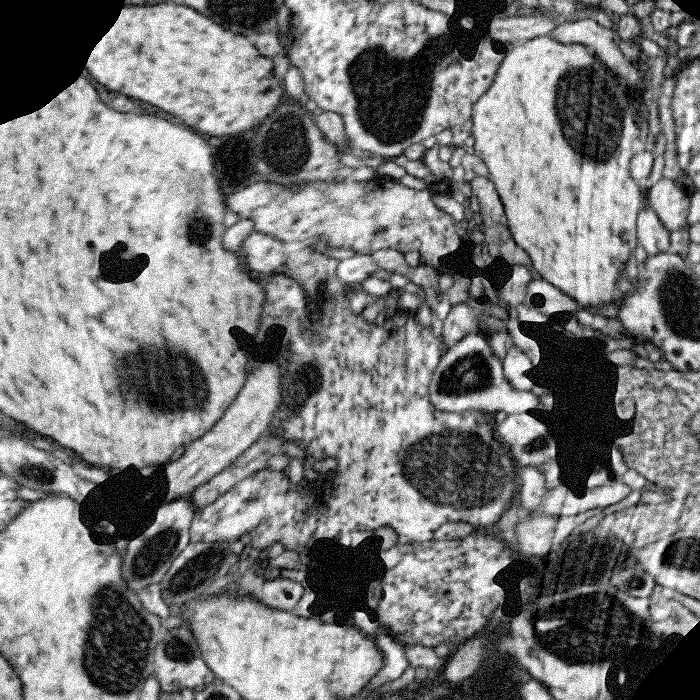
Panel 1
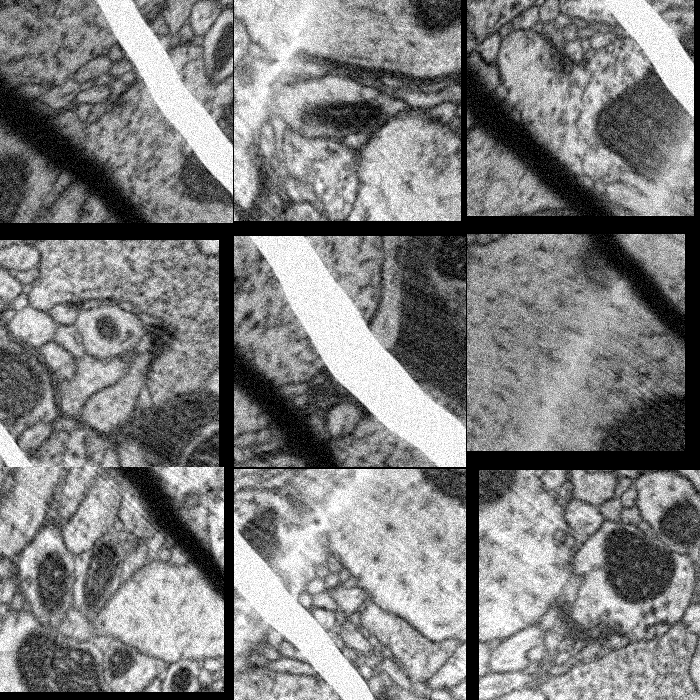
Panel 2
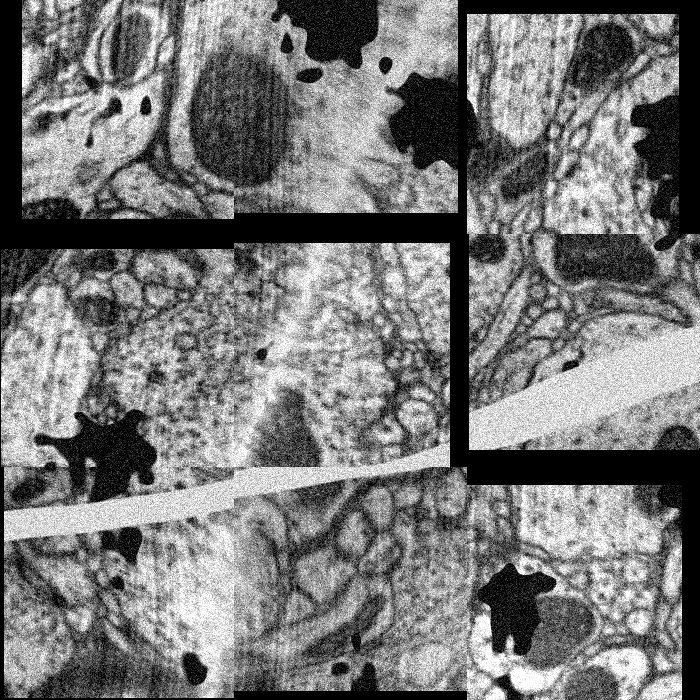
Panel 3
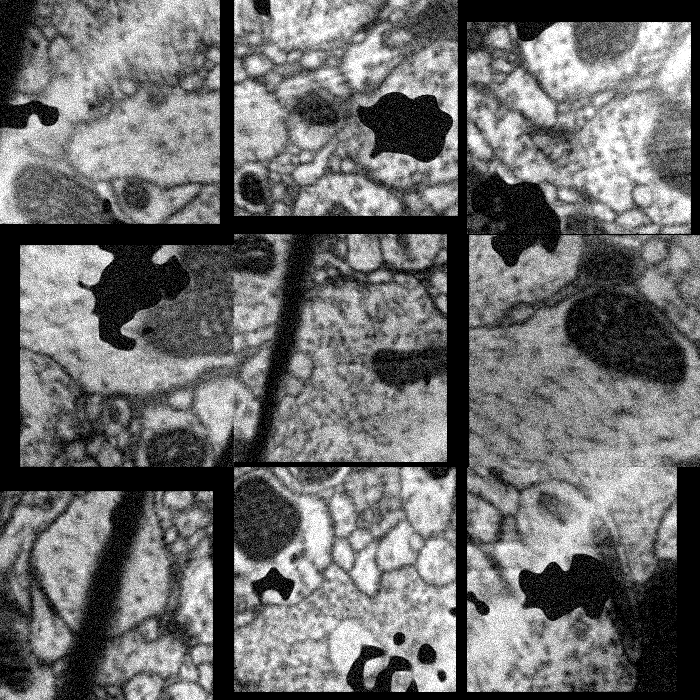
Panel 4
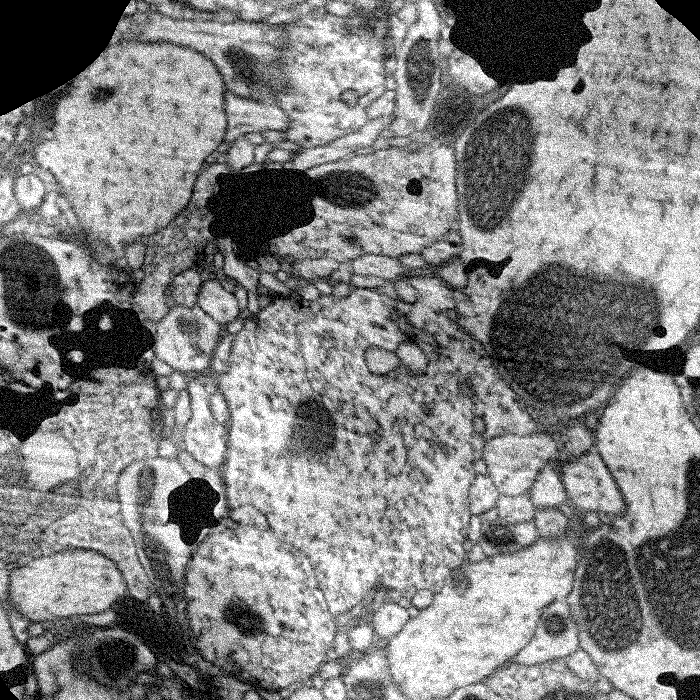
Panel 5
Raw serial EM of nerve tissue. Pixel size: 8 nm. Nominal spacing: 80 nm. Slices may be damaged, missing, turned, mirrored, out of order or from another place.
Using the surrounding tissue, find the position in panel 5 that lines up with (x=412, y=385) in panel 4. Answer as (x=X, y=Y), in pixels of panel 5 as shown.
(x=315, y=463)

